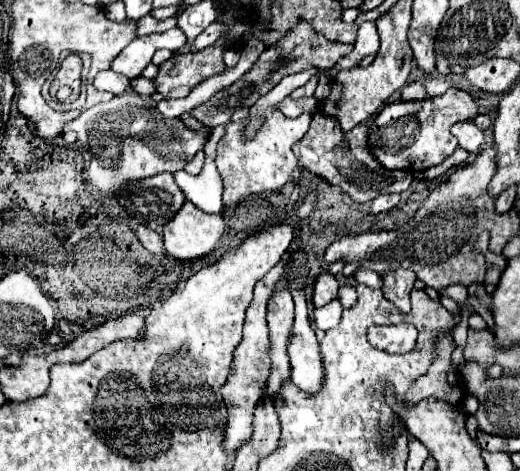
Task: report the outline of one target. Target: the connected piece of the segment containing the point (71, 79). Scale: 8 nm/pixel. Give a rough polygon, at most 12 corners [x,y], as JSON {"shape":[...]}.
{"shape":[[68,54],[62,62],[50,96],[56,100],[60,86],[70,86],[66,104],[80,96],[82,60]]}

